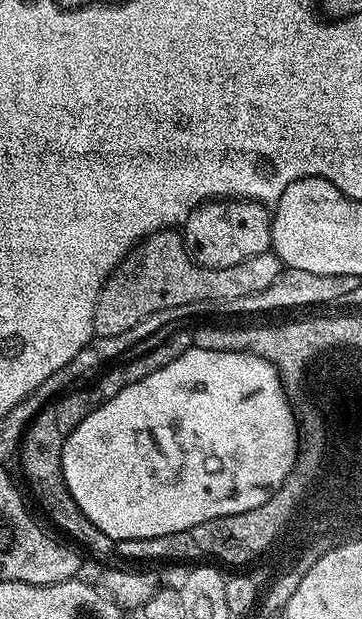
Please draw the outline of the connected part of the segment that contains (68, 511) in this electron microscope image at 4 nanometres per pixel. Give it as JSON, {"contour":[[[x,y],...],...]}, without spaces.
{"contour":[[[30,424],[26,428],[20,443],[19,458],[21,457],[21,473],[25,476],[30,491],[37,496],[42,511],[66,533],[64,536],[70,542],[80,546],[86,554],[89,552],[97,557],[105,557],[108,553],[114,553],[117,557],[140,559],[145,554],[145,544],[142,541],[112,541],[107,535],[103,535],[103,531],[99,531],[99,527],[95,527],[87,520],[83,511],[79,511],[77,504],[70,499],[65,486],[65,480],[61,474],[61,458],[54,450],[53,453],[49,450],[49,429],[45,425],[37,424]]]}

